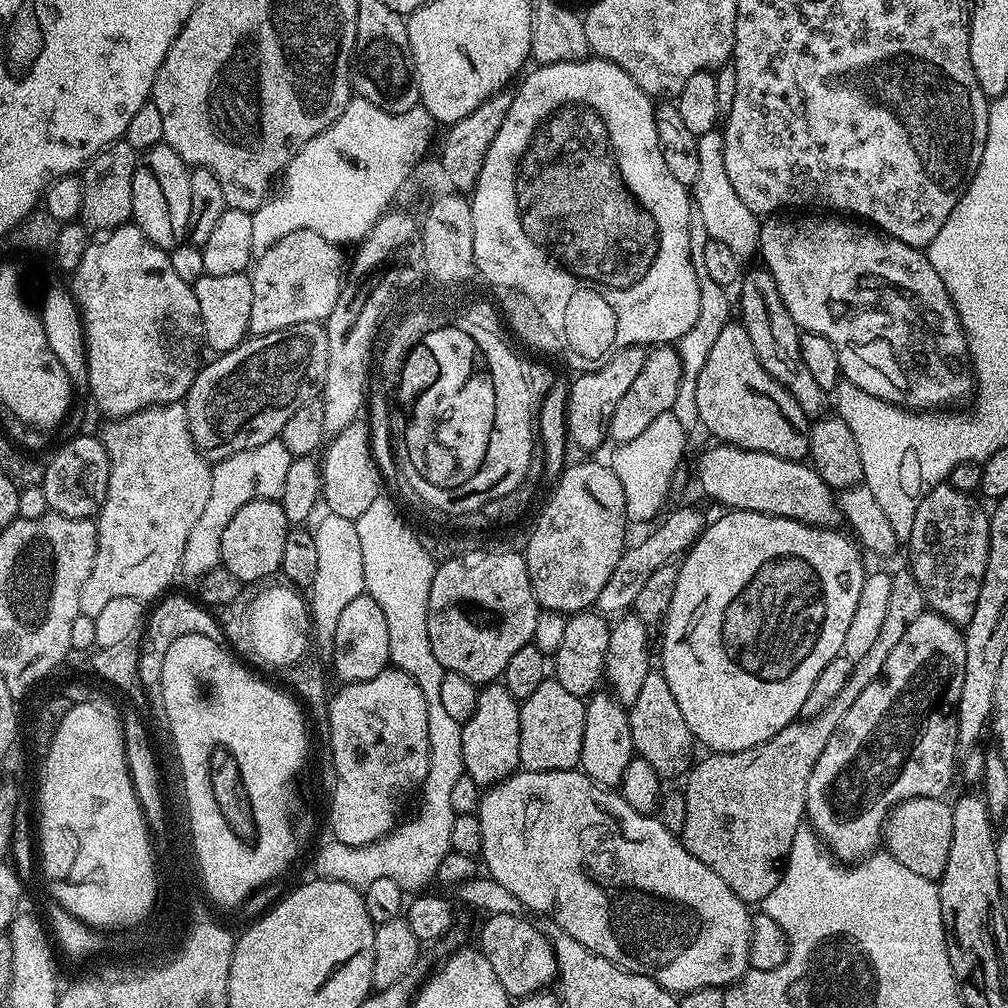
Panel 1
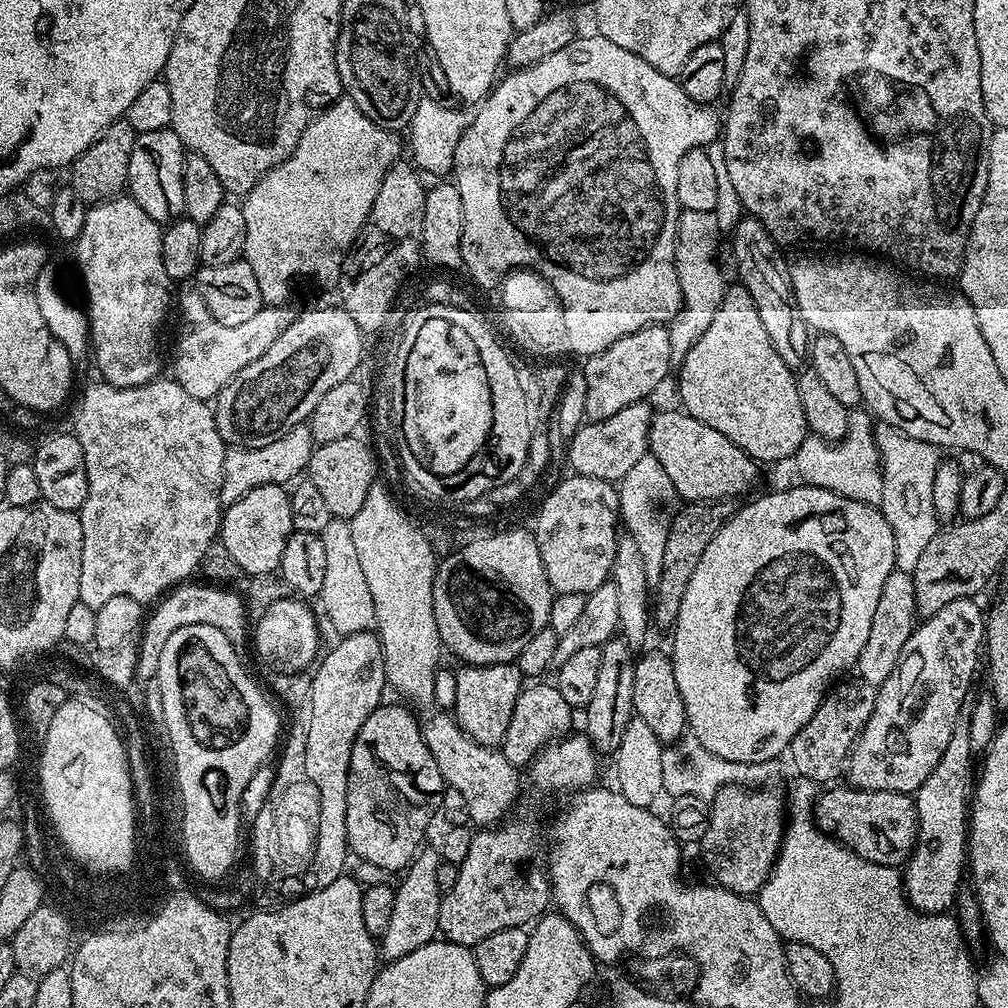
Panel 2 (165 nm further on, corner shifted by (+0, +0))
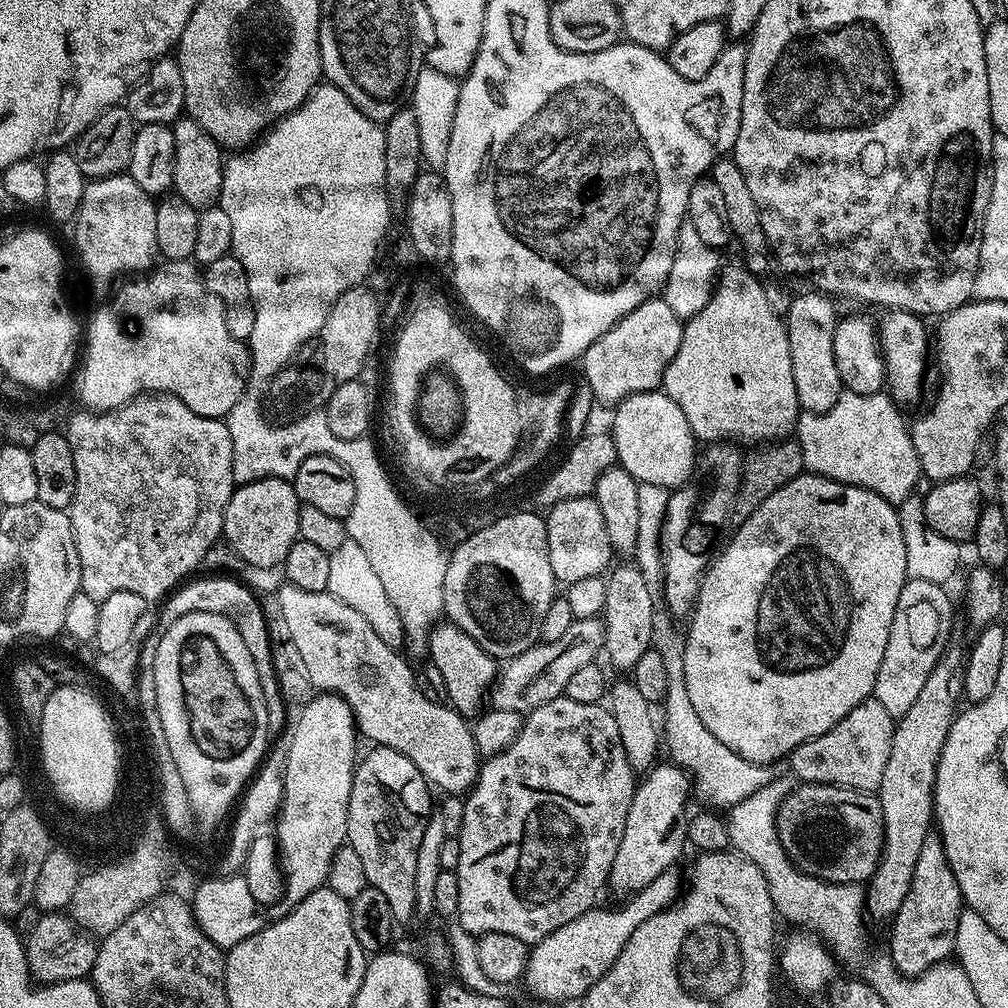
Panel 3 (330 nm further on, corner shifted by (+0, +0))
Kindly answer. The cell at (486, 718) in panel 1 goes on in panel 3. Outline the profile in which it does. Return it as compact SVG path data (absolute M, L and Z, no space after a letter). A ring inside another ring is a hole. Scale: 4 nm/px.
M437 622L428 636L427 659L442 673L448 691L447 703L461 716L472 718L485 707L490 689L498 675L497 657L491 656L466 630L451 622Z

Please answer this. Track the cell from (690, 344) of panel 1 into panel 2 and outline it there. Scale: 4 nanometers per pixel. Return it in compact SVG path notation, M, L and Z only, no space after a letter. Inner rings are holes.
M683 210L676 220L676 273L678 286L682 286L684 304L675 320L667 325L673 361L684 361L686 354L694 350L694 344L702 338L702 334L706 334L724 297L726 284L716 265L716 250L721 239L722 231L714 212Z

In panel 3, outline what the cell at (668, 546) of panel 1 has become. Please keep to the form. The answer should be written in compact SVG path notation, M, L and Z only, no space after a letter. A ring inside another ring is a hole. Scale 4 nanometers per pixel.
M600 618L575 620L556 641L549 644L537 642L522 654L511 657L508 664L499 669L490 689L491 707L498 710L514 710L527 714L538 706L546 706L554 698L564 695L566 682L581 666L590 666L596 655L604 652L604 622Z

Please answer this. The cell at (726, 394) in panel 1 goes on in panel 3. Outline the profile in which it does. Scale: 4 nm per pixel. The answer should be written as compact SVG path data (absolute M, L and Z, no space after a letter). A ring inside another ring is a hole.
M736 262L721 267L716 286L712 289L710 302L706 302L706 306L702 306L702 310L698 310L698 314L694 314L694 318L690 318L685 323L682 346L678 346L678 354L674 354L674 362L670 362L670 366L666 366L662 391L674 402L678 402L678 410L682 410L682 414L686 414L686 422L690 422L690 430L696 435L697 441L716 442L721 438L727 438L732 442L749 440L752 446L759 446L765 442L782 440L793 435L801 411L798 402L798 390L794 390L794 370L790 370L788 329L781 313L776 312L774 306L770 306L770 302L766 299L764 280L756 276L751 268L741 266Z

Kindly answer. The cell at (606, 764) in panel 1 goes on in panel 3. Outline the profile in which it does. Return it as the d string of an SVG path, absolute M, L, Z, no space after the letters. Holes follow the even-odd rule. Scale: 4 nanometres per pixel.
M635 563L618 564L606 576L606 606L602 613L604 652L609 662L620 671L617 673L628 674L638 658L642 658L642 654L646 654L646 650L652 647L652 630L658 610L652 606L654 593L646 586L646 578L642 578Z

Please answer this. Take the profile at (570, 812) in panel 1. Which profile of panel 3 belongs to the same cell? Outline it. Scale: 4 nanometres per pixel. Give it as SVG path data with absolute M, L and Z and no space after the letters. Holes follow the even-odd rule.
M287 582L281 584L276 592L276 608L280 611L280 620L284 623L289 638L292 639L289 640L291 647L296 648L306 662L305 673L309 676L313 689L342 697L354 714L359 735L363 739L365 736L372 740L368 742L373 745L406 754L406 758L410 758L410 762L418 766L429 785L437 789L440 787L444 794L467 793L476 780L476 773L480 771L482 763L481 757L476 755L469 721L447 703L430 702L430 698L425 698L416 685L413 665L408 665L409 661L397 649L386 646L386 642L382 642L382 638L374 634L370 622L366 622L366 618L362 618L358 610L346 606L346 602L334 598L327 590L311 592Z

